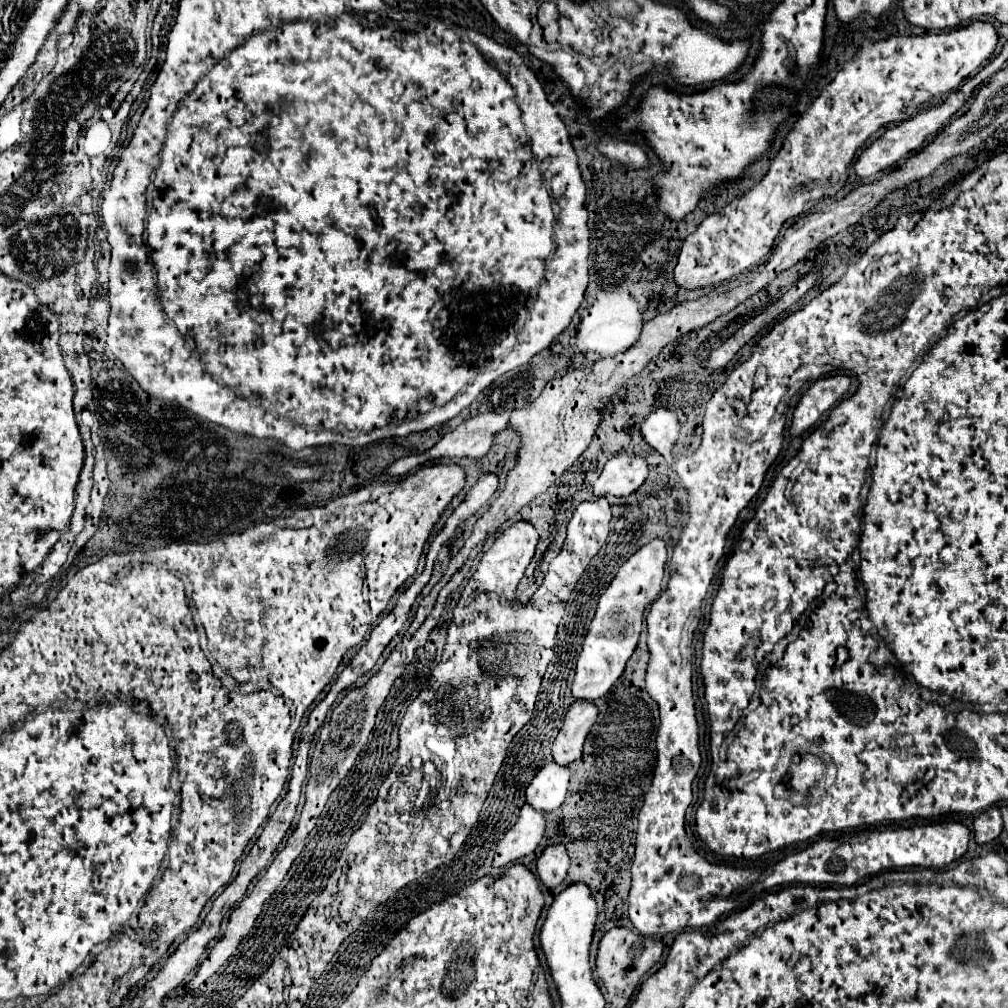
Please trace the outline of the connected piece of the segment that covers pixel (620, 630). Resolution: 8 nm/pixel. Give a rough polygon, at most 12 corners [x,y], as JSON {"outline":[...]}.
{"outline":[[666,545],[636,551],[598,599],[572,695],[596,701],[624,673],[662,591]]}

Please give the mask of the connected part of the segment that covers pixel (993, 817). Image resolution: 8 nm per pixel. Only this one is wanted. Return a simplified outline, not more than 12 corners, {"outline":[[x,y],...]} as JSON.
{"outline":[[992,807],[974,819],[978,845],[1002,833],[1001,812]]}

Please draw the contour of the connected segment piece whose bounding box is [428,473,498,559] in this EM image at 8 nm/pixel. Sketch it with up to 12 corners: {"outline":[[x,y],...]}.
{"outline":[[480,473],[466,499],[432,539],[428,559],[476,513],[498,487],[494,473]]}

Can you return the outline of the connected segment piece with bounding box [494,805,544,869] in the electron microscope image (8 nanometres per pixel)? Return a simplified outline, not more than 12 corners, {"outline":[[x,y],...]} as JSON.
{"outline":[[524,805],[494,853],[494,867],[534,853],[544,835],[544,813]]}

